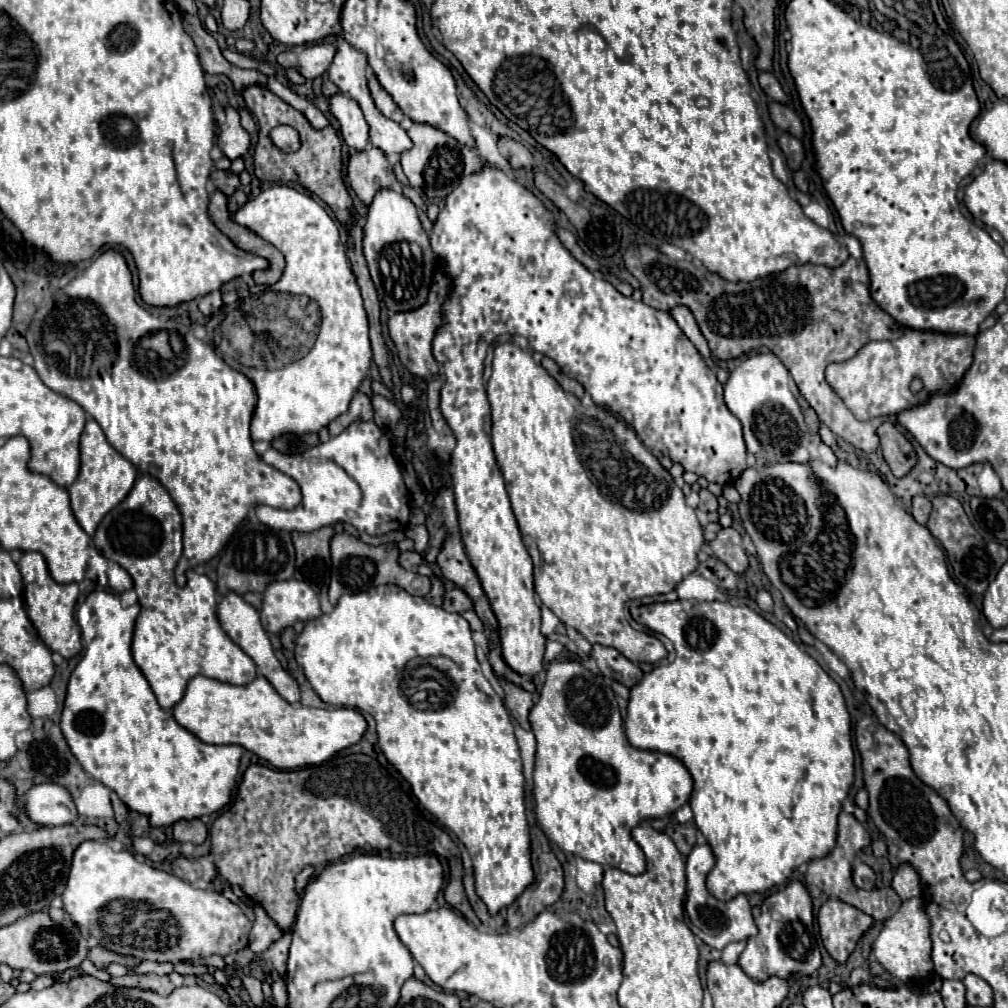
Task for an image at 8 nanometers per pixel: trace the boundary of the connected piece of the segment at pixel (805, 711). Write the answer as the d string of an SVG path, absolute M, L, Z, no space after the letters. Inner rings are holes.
M672 601L672 603L652 603L640 605L632 613L634 619L648 629L668 637L674 643L676 659L668 665L656 667L652 673L646 673L638 685L630 689L628 699L628 717L624 721L626 737L636 749L658 751L680 759L694 779L694 793L690 797L690 807L694 811L694 823L708 839L716 855L716 865L708 873L706 887L720 901L730 901L736 895L744 893L764 893L776 885L788 881L792 871L802 863L808 863L818 857L826 857L830 849L836 845L836 821L842 811L842 803L848 797L848 791L854 783L854 749L850 737L850 713L846 709L846 701L838 683L806 653L802 651L790 637L786 637L776 625L766 621L762 615L752 611L750 607L734 607L730 603L720 601Z

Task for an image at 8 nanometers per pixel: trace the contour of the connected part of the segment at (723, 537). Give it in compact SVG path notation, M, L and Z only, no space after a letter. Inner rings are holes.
M732 527L730 529L720 529L716 533L716 537L710 541L708 549L714 557L724 561L736 573L744 573L744 569L748 567L748 555L742 547L742 537Z

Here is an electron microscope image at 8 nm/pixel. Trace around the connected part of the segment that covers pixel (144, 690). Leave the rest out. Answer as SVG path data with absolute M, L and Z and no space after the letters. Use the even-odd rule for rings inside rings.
M106 590L92 591L80 605L76 619L82 629L84 657L70 675L60 727L84 771L116 791L132 811L146 815L150 825L164 827L178 819L198 819L226 807L238 779L238 765L244 749L240 745L202 743L188 729L178 725L170 711L164 711L158 705L150 683L132 659L130 645L138 613L138 603L124 607L118 595Z

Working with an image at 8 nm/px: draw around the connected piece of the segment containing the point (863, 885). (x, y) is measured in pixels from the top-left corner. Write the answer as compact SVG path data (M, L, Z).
M856 863L854 865L854 883L860 889L874 889L874 881L876 881L876 875L866 863Z

